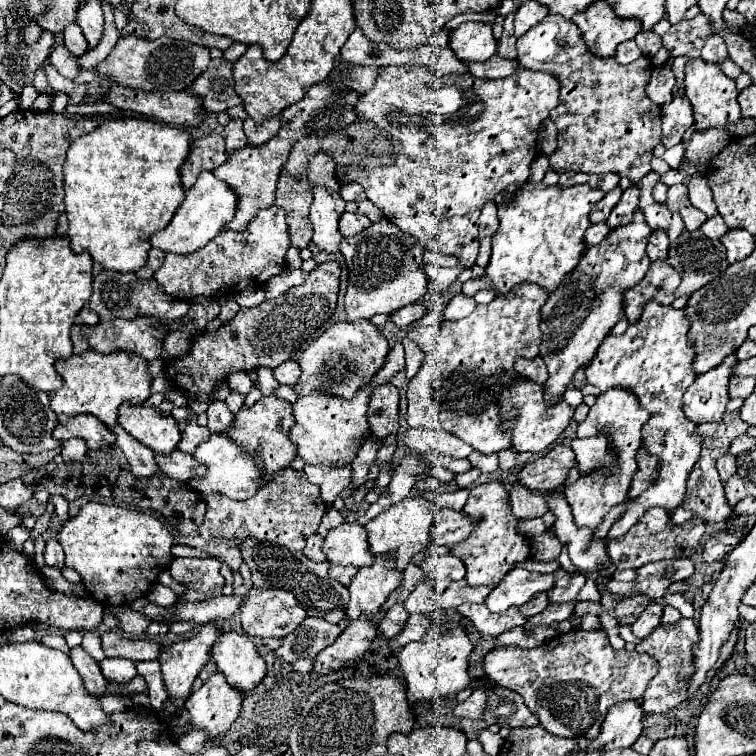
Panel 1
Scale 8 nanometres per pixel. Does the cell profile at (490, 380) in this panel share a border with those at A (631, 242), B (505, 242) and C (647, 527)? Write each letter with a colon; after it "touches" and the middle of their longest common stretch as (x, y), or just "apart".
A: touches (538, 323)
B: touches (525, 281)
C: apart

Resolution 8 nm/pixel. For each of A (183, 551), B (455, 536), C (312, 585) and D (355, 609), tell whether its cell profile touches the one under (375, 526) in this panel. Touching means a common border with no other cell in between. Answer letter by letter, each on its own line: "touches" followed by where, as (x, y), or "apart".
A: apart
B: touches (432, 525)
C: apart
D: touches (393, 566)

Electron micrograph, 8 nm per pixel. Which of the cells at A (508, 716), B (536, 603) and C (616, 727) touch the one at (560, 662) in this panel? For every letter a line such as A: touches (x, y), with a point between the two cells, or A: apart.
A: touches (519, 695)
B: apart
C: touches (609, 710)

